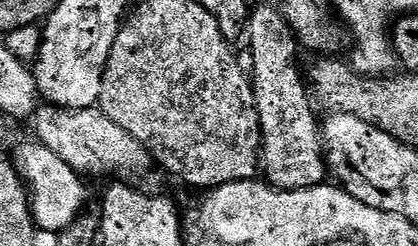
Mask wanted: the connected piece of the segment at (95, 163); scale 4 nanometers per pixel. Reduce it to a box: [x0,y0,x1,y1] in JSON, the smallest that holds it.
[34,105,152,177]

